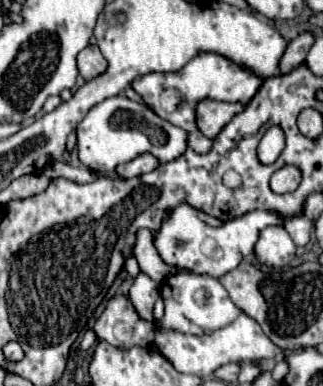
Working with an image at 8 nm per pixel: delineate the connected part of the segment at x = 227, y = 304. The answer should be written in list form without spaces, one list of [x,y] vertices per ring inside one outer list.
[[[179,271],[165,279],[161,285],[161,297],[165,301],[165,315],[157,321],[157,327],[187,335],[207,335],[217,331],[219,327],[235,321],[241,313],[241,309],[229,299],[229,293],[219,281],[191,271]]]

